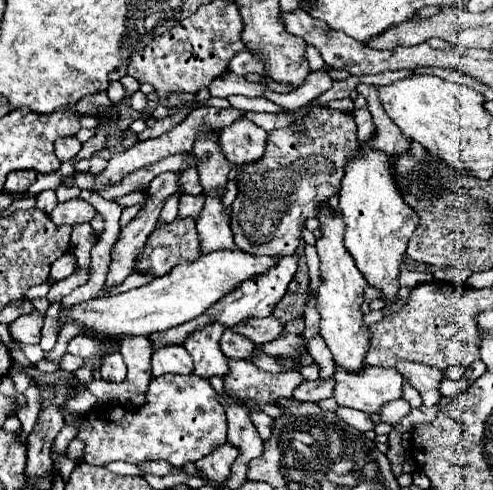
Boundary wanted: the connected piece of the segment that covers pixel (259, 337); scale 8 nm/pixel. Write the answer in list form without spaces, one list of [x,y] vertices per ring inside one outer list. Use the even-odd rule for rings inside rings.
[[[266,317],[266,319],[244,319],[244,321],[236,323],[232,327],[232,331],[248,337],[254,343],[266,343],[266,341],[274,341],[276,337],[280,337],[282,325],[274,317]]]

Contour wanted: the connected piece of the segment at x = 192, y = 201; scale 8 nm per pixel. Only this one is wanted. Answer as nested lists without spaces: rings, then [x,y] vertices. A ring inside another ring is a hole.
[[[184,193],[184,195],[180,197],[180,211],[178,211],[178,215],[180,215],[180,217],[190,217],[190,215],[194,215],[194,217],[198,219],[202,207],[204,207],[204,195],[194,197],[194,195]]]

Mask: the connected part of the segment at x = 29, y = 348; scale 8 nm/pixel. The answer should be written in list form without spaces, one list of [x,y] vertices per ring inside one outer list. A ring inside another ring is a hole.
[[[20,345],[20,351],[24,353],[24,357],[26,357],[32,365],[36,365],[36,363],[42,359],[42,349],[40,349],[40,345]]]

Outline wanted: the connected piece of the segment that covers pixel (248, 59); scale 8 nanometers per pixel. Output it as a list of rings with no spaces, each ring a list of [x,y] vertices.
[[[240,51],[232,57],[230,61],[230,71],[236,75],[246,75],[246,73],[258,73],[258,63],[254,63],[254,55]]]

